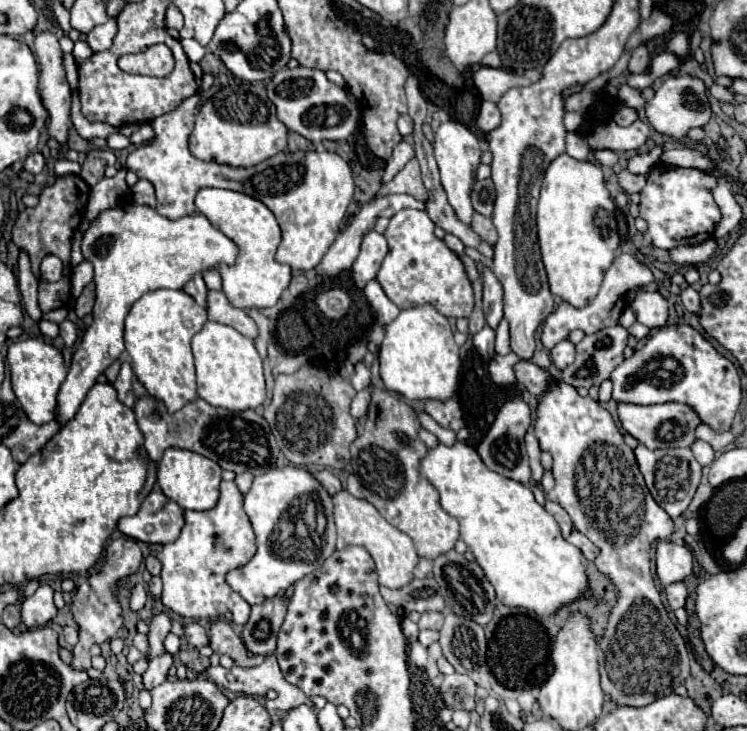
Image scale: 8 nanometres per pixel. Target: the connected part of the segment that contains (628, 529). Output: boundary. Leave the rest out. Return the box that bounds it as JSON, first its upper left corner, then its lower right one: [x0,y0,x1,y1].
[534,381,690,707]

